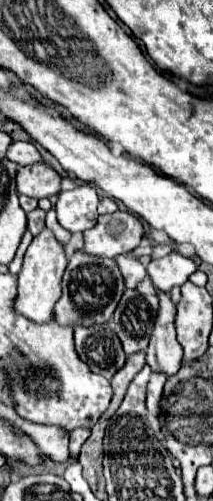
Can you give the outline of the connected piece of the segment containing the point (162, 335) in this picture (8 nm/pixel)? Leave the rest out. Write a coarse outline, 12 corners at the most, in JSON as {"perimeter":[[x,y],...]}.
{"perimeter":[[158,290],[160,308],[146,348],[146,364],[172,376],[182,346],[174,330],[176,306]]}

